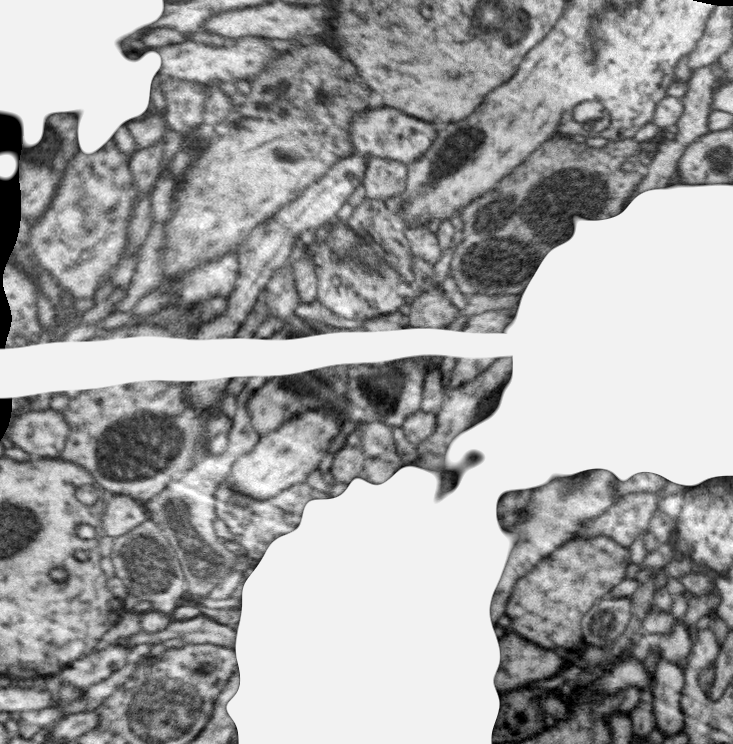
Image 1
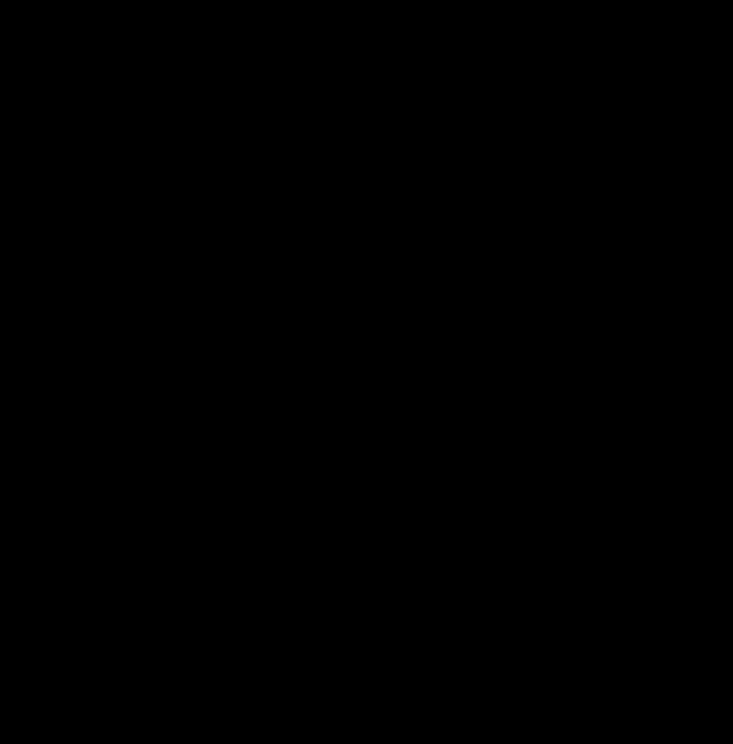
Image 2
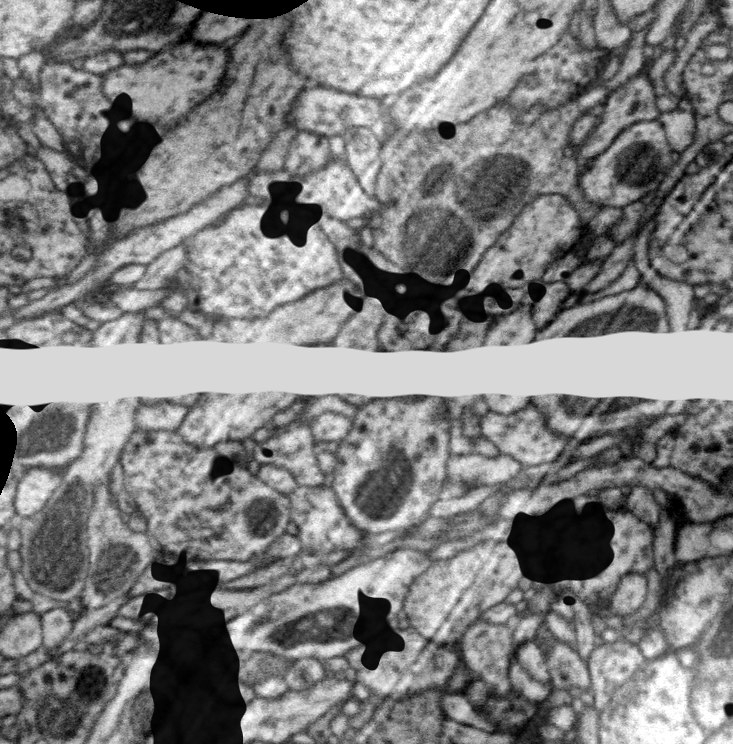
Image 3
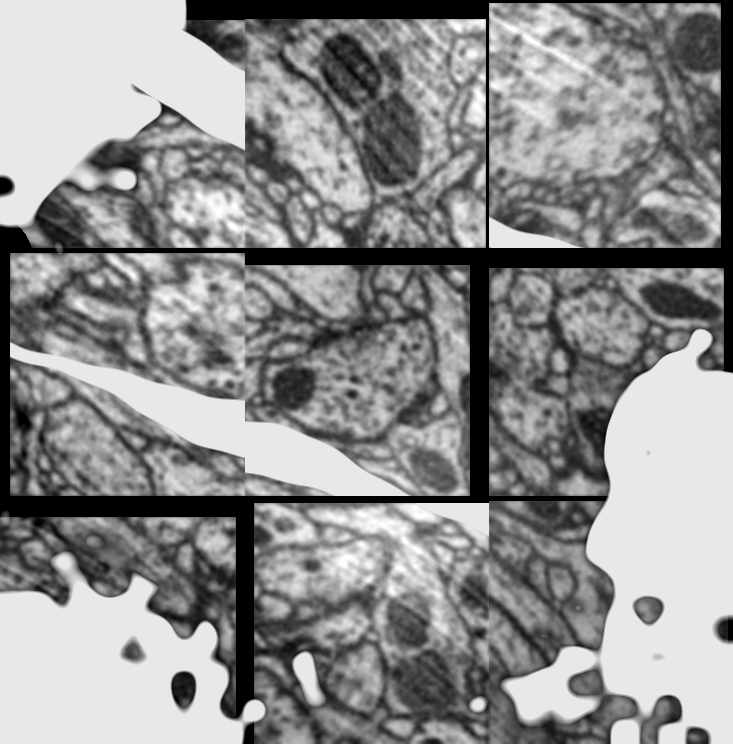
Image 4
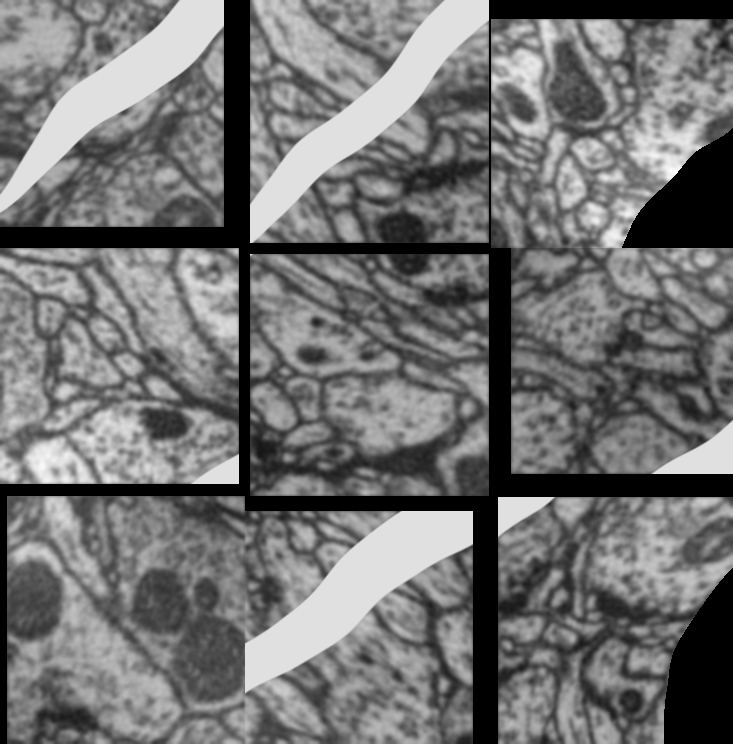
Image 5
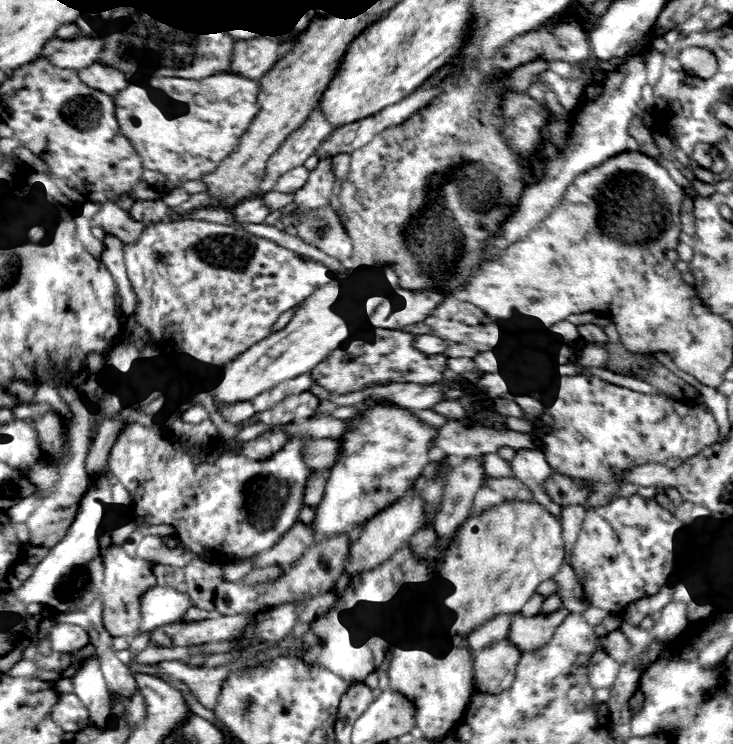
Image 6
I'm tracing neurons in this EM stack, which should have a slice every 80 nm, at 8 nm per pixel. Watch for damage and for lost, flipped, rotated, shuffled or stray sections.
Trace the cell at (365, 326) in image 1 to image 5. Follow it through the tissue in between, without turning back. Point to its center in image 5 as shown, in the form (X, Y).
(276, 8)

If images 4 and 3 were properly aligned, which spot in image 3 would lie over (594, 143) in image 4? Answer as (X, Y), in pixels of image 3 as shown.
(716, 252)

